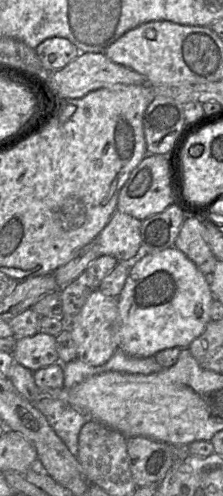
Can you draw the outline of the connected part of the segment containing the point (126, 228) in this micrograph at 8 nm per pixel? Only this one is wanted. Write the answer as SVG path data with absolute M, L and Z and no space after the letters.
M115 211L99 235L95 238L98 244L98 255L109 255L118 261L125 261L134 257L141 246L142 221L126 213Z

